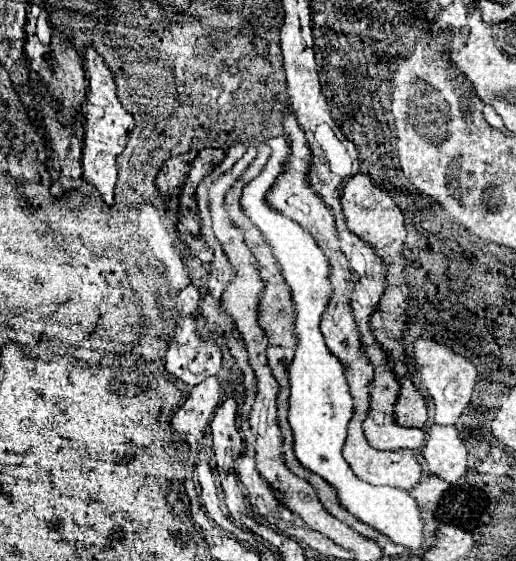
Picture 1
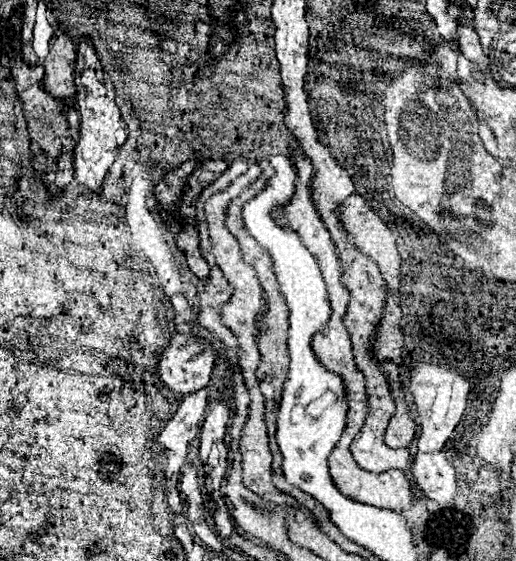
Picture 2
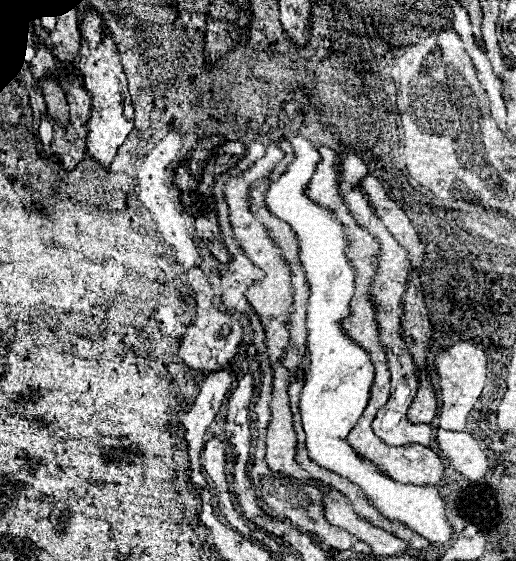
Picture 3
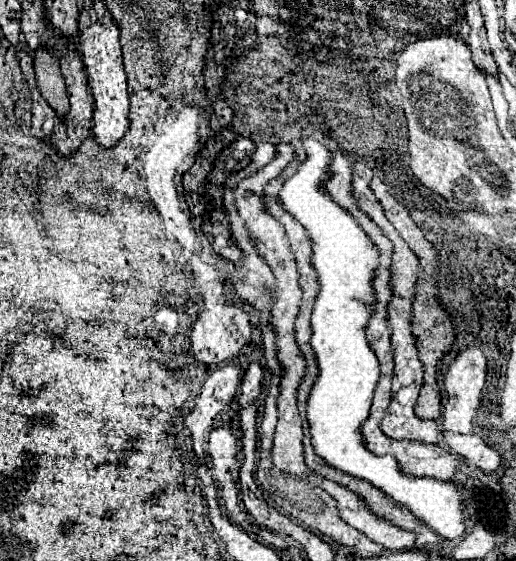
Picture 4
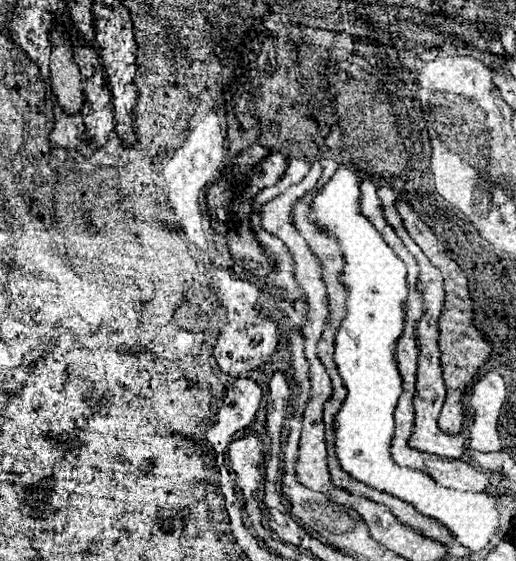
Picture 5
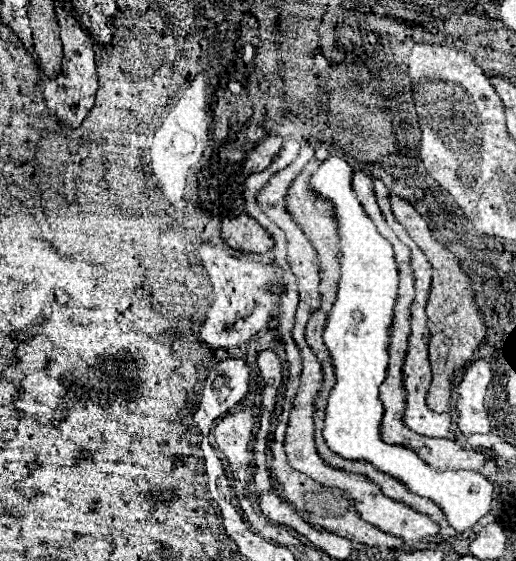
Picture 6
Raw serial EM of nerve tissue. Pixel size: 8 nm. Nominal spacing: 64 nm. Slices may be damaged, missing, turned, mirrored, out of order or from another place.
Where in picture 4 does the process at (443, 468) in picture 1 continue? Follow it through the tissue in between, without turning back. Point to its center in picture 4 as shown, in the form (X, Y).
(471, 447)

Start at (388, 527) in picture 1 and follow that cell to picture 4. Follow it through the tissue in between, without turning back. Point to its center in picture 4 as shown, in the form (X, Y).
(345, 259)

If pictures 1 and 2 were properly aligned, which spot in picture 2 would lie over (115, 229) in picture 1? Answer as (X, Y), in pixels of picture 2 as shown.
(104, 242)

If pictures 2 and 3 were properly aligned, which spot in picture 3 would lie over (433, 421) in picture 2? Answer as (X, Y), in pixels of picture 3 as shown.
(450, 397)

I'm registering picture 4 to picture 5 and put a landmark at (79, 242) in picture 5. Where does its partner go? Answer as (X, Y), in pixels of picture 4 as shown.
(61, 224)

